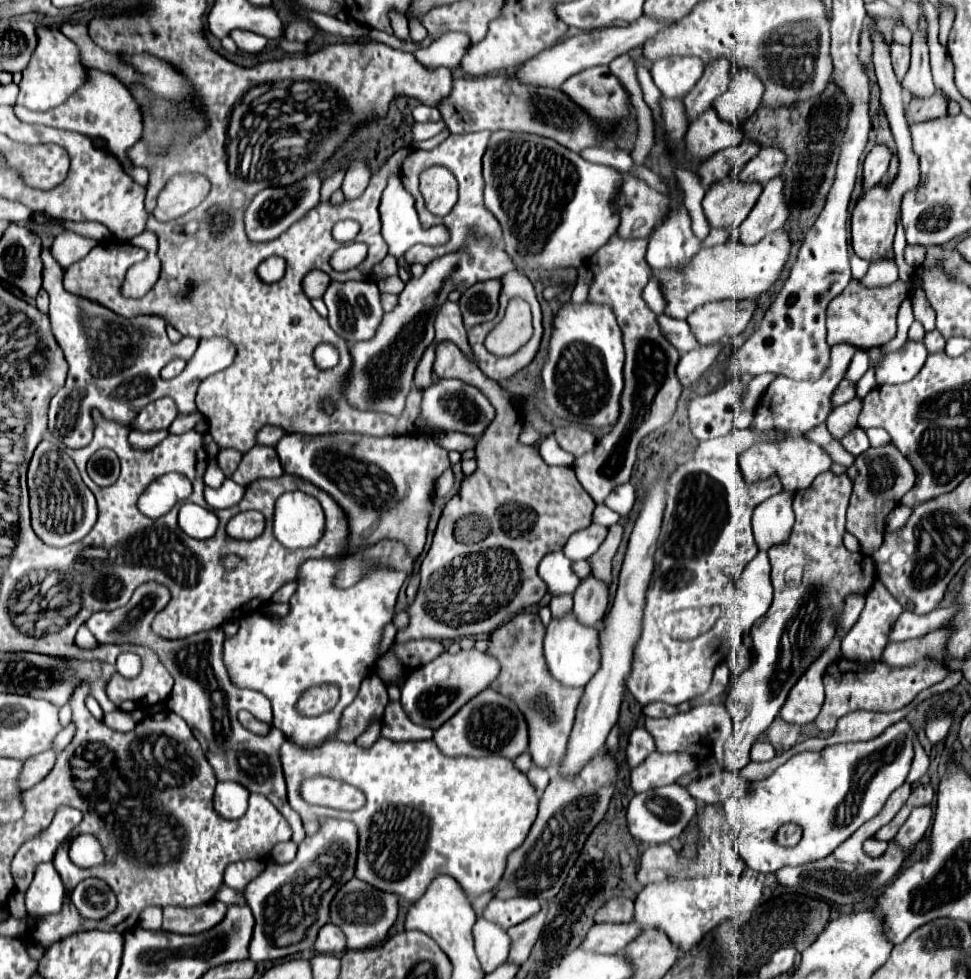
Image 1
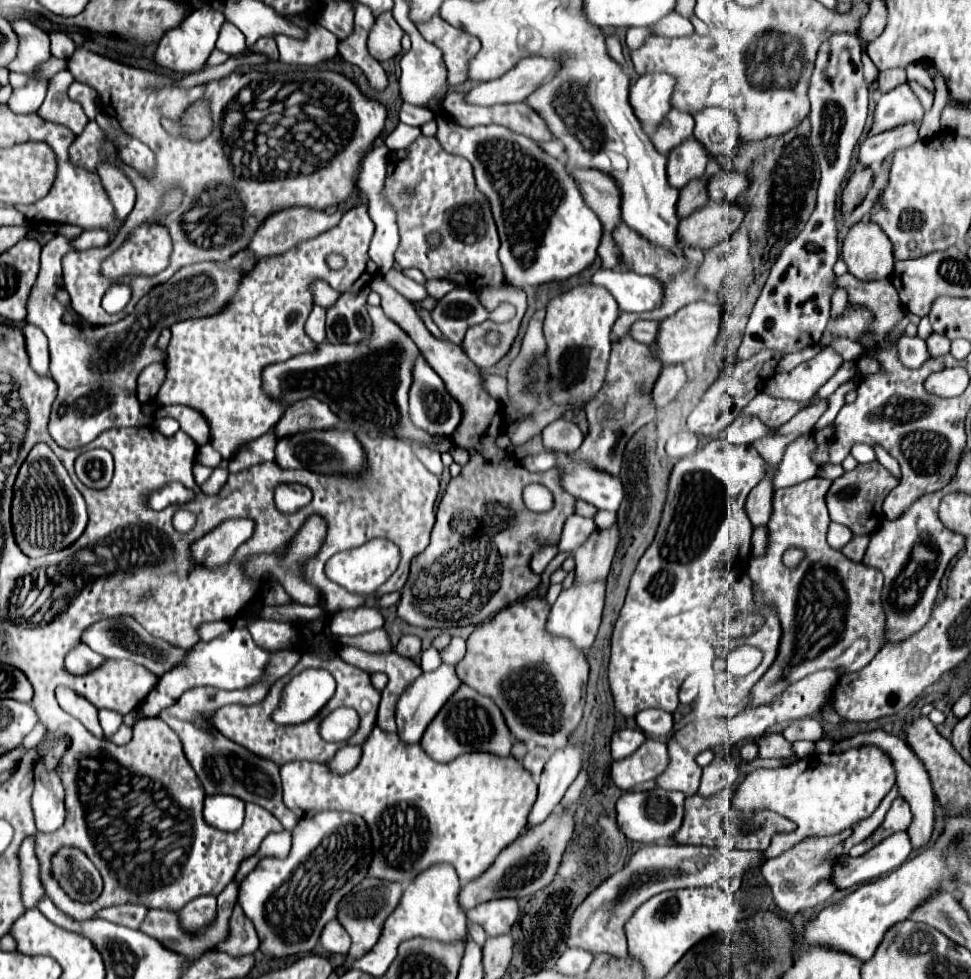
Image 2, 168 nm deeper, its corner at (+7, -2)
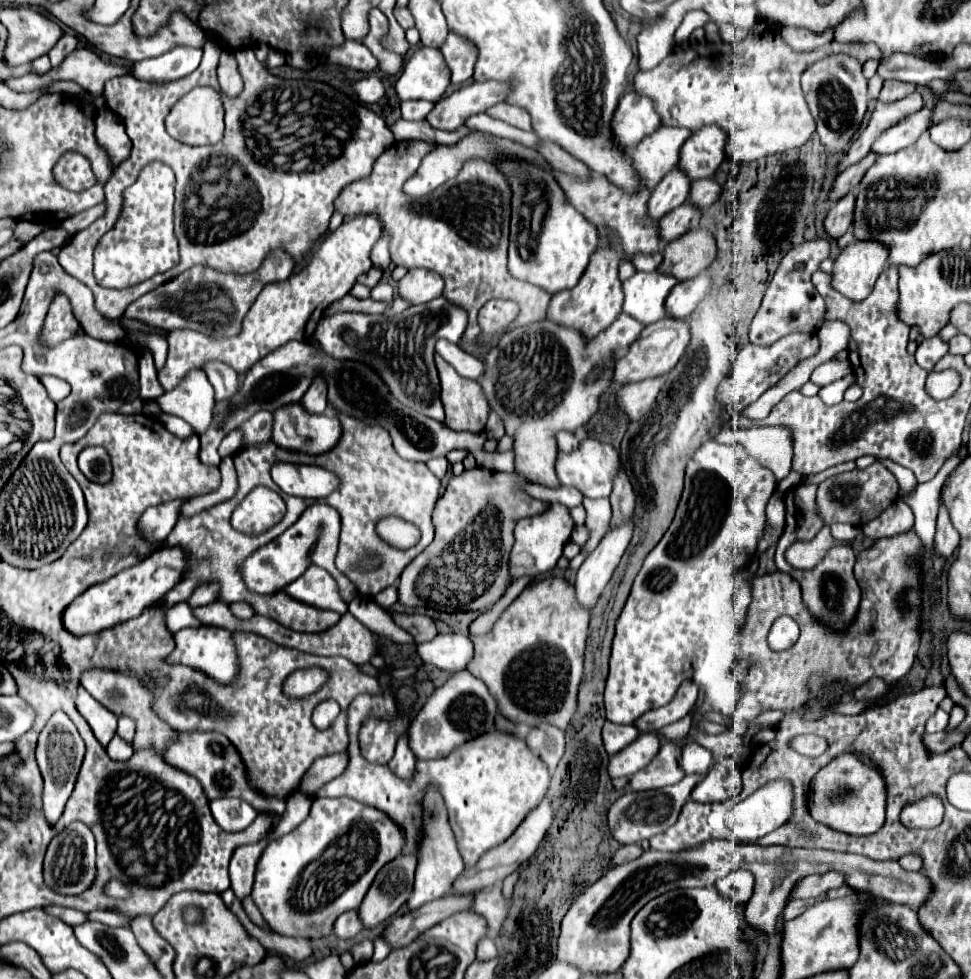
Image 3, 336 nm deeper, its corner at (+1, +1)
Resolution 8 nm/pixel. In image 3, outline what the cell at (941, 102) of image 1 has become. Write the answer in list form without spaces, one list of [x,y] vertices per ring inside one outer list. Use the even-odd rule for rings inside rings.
[[[870,152],[870,154],[864,156],[860,162],[852,164],[852,166],[848,166],[844,172],[840,172],[838,178],[834,180],[834,190],[832,190],[832,194],[830,194],[830,200],[838,200],[838,198],[846,196],[848,192],[856,190],[858,184],[860,184],[860,180],[862,180],[862,176],[864,176],[864,172],[876,162],[876,158],[878,158],[878,154],[876,154],[876,152]]]

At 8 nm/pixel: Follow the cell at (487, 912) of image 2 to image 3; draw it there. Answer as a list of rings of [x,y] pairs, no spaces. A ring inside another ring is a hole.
[[[492,886],[492,888],[486,888],[486,890],[480,890],[476,894],[476,904],[472,906],[474,912],[478,912],[480,916],[486,918],[488,922],[488,928],[492,934],[498,934],[504,920],[508,918],[508,912],[510,912],[510,902],[504,898],[502,890]]]

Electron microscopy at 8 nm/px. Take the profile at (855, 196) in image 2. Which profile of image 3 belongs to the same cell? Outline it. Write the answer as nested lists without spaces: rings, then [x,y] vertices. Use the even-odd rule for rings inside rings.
[[[854,192],[846,194],[836,204],[832,204],[832,208],[824,220],[824,226],[826,226],[826,232],[830,238],[840,238],[850,228],[850,224],[854,222],[854,206],[856,206]]]

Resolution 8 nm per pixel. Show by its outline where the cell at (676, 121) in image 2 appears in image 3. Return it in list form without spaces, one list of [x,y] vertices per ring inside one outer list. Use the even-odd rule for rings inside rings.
[[[662,124],[634,148],[632,160],[636,160],[636,168],[644,172],[644,180],[648,180],[652,188],[680,162],[680,148],[690,134],[688,128]]]

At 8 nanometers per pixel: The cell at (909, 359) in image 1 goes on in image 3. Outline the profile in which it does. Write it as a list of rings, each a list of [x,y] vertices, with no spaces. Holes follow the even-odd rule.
[[[938,336],[934,338],[926,338],[918,344],[916,356],[918,356],[918,364],[926,370],[932,370],[934,364],[948,352],[948,342],[940,340]]]

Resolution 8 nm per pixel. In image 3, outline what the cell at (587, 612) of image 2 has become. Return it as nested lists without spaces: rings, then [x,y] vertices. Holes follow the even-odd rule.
[[[632,522],[604,534],[598,548],[584,560],[584,564],[576,572],[576,600],[586,610],[592,612],[612,578],[612,572],[620,564],[624,550],[632,538]]]

